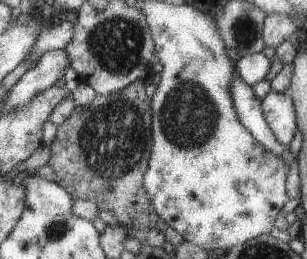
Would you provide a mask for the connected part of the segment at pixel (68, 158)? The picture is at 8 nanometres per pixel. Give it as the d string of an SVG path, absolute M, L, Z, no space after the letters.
M138 78L122 91L110 93L106 97L95 96L90 105L74 106L66 121L62 121L62 125L57 127L49 145L47 165L54 172L54 182L63 187L72 199L93 200L100 210L108 210L116 215L118 223L124 227L164 231L167 225L154 216L143 186L144 172L148 167L152 147L150 99L144 92L145 85L144 79Z

